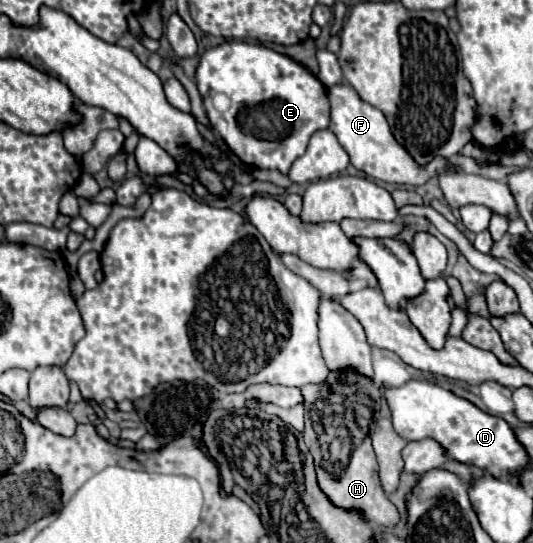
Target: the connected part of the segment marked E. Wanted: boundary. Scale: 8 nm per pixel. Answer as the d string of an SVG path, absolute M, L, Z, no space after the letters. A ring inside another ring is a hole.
M231 41L207 49L199 61L195 83L217 135L253 169L275 169L289 175L289 167L305 153L311 135L329 127L327 89L317 75L261 43ZM217 95L225 97L221 109L213 103Z

